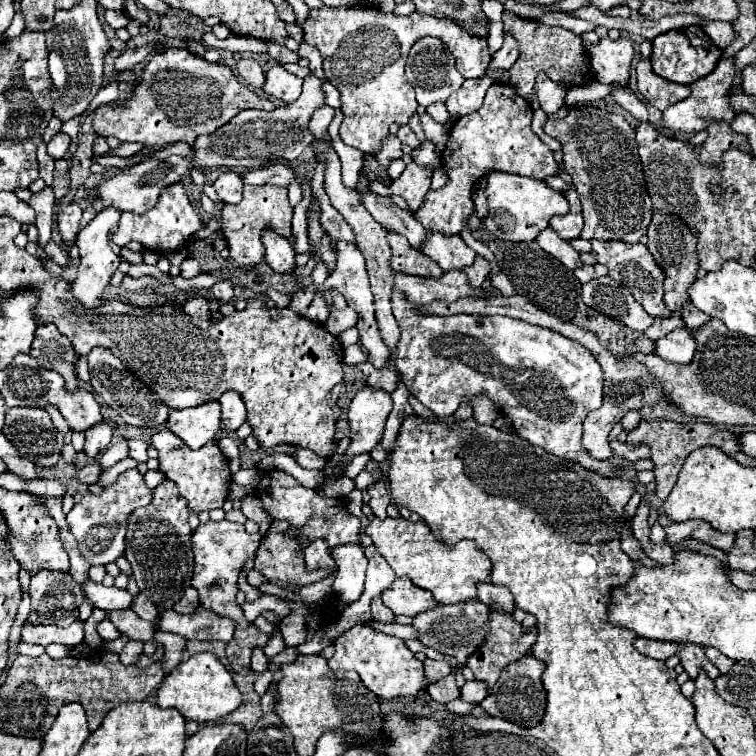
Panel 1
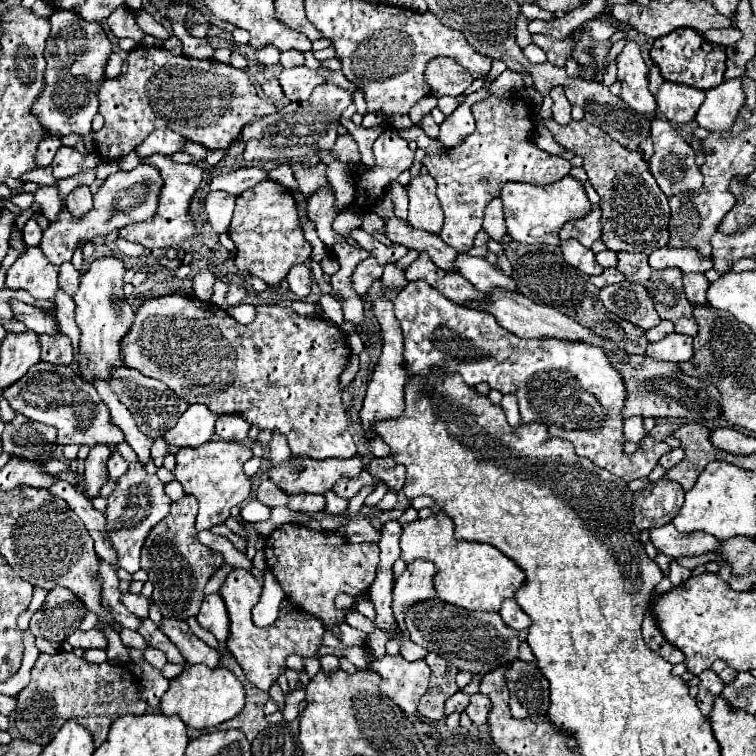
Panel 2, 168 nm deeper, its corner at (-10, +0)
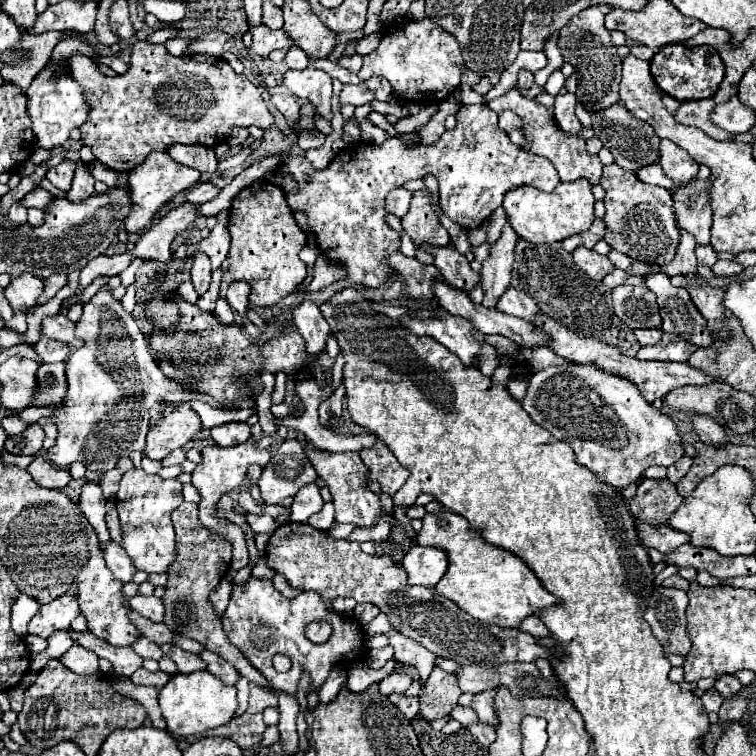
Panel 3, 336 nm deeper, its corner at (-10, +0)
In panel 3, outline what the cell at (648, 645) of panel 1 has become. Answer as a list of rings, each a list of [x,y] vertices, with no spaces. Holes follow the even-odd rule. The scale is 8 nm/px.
[[[654,588],[644,620],[652,626],[656,640],[662,644],[664,654],[672,666],[682,666],[690,650],[690,638],[686,632],[686,610],[688,596],[678,588]]]

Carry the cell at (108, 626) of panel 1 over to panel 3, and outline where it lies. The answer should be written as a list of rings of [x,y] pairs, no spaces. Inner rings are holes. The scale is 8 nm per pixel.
[[[144,636],[138,638],[138,640],[132,644],[132,648],[134,648],[134,652],[140,654],[142,658],[152,658],[152,660],[164,658],[164,652],[160,650],[160,646],[154,644],[154,642],[150,642],[150,640],[144,638]]]

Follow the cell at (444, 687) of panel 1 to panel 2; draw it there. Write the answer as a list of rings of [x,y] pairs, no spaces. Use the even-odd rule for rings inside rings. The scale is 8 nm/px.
[[[458,690],[456,696],[450,696],[450,700],[446,700],[446,714],[450,712],[464,712],[468,706],[468,694]]]

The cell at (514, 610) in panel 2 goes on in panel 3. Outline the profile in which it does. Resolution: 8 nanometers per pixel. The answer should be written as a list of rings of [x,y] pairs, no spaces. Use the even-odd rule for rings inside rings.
[[[530,616],[530,618],[526,618],[526,620],[520,624],[520,630],[532,634],[534,638],[548,638],[548,636],[550,636],[548,628],[544,626],[544,622],[542,622],[538,616]]]

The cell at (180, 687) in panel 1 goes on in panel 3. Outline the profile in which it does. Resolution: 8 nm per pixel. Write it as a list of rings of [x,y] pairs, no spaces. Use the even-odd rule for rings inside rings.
[[[200,670],[192,674],[176,674],[160,690],[158,704],[162,708],[170,734],[188,738],[188,736],[218,728],[222,724],[228,724],[232,720],[236,710],[236,688],[224,684],[216,676],[212,676],[208,670]]]

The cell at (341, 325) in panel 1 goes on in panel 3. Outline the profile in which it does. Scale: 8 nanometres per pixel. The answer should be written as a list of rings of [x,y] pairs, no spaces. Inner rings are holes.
[[[474,104],[474,106],[462,106],[456,114],[458,124],[454,130],[446,130],[440,140],[436,140],[430,146],[418,144],[414,148],[400,142],[400,138],[388,138],[380,146],[368,144],[368,142],[356,142],[346,146],[326,168],[316,170],[304,156],[290,158],[288,162],[280,164],[274,172],[272,182],[282,186],[282,176],[290,174],[298,186],[296,190],[284,190],[288,206],[292,212],[304,212],[308,218],[308,226],[316,234],[318,248],[322,256],[340,262],[348,270],[348,282],[364,288],[378,288],[384,282],[388,282],[396,272],[388,266],[388,256],[400,250],[400,244],[380,244],[384,242],[398,242],[400,236],[396,230],[392,230],[386,222],[386,210],[384,200],[386,194],[398,186],[404,186],[408,180],[424,178],[426,174],[436,176],[440,184],[440,202],[442,210],[448,218],[452,218],[460,228],[470,230],[478,228],[484,220],[490,218],[490,214],[502,204],[504,194],[512,188],[520,186],[534,186],[544,192],[552,192],[556,184],[560,182],[560,176],[556,168],[550,164],[550,160],[530,154],[528,150],[522,150],[520,146],[512,144],[508,134],[498,128],[498,114],[492,112],[486,104]]]

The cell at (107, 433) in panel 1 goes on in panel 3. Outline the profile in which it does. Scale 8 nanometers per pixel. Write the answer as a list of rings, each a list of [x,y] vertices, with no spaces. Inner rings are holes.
[[[86,482],[82,486],[82,494],[80,494],[80,510],[84,512],[84,516],[88,518],[88,522],[92,524],[92,528],[96,530],[98,534],[98,542],[100,542],[100,548],[104,550],[110,542],[110,534],[108,534],[108,526],[104,522],[104,504],[106,504],[106,498],[102,496],[102,490],[98,484],[94,482]]]

